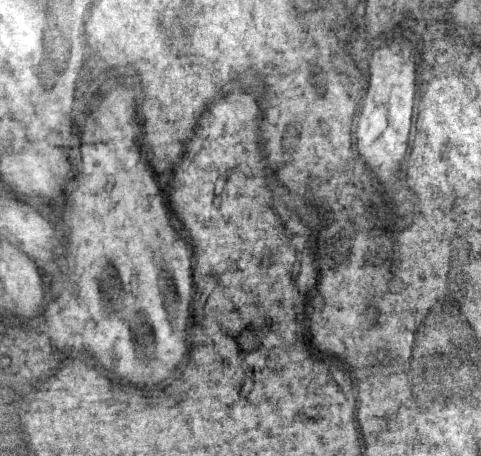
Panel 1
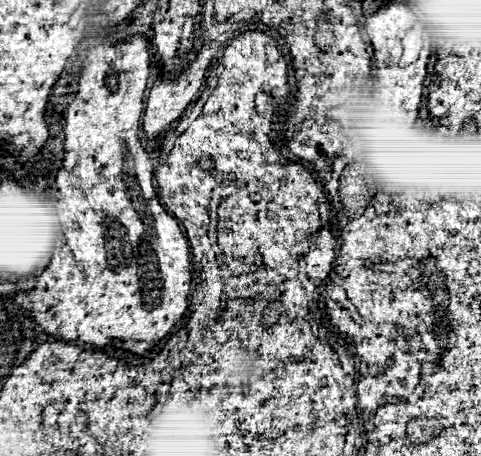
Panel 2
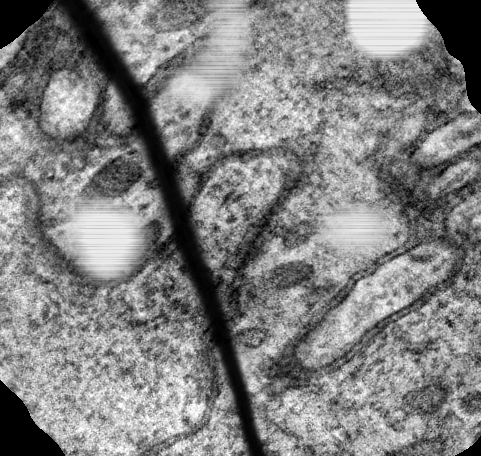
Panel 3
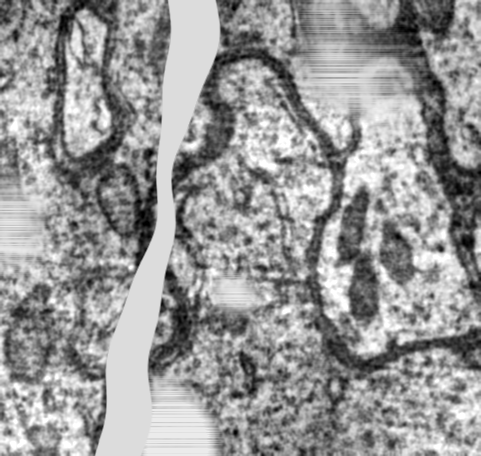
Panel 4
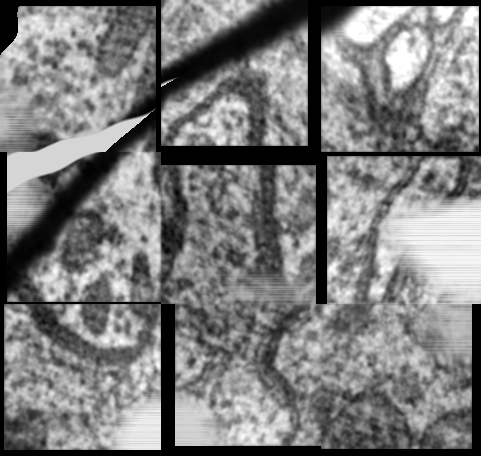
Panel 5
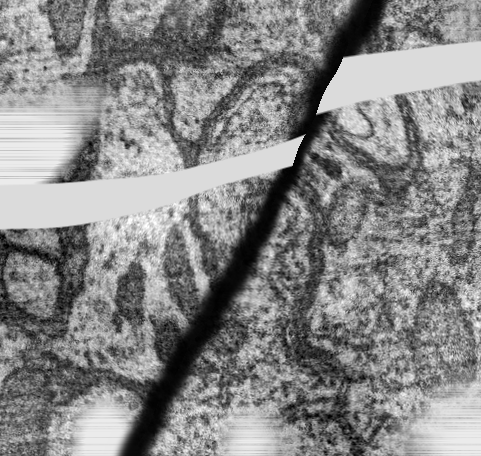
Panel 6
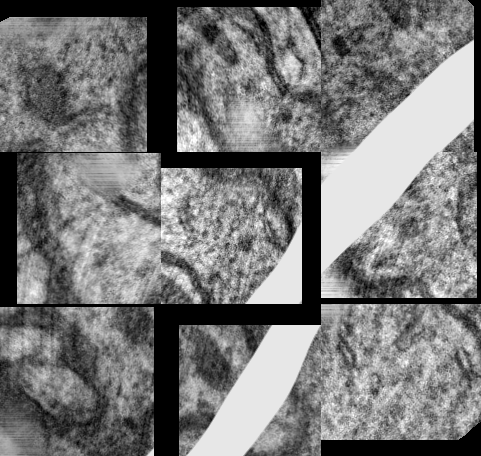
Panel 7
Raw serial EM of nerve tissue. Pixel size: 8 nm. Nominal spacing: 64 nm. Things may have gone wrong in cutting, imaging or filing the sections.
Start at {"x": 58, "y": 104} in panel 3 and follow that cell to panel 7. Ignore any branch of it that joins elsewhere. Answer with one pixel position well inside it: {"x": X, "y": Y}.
{"x": 60, "y": 390}

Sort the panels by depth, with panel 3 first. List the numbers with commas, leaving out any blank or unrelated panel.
3, 5, 1, 7, 6, 4, 2

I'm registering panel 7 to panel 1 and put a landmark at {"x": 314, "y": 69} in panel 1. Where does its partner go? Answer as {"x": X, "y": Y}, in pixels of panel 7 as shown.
{"x": 209, "y": 32}

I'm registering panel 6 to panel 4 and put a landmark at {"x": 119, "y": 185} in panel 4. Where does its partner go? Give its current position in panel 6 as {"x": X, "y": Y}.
{"x": 352, "y": 186}

